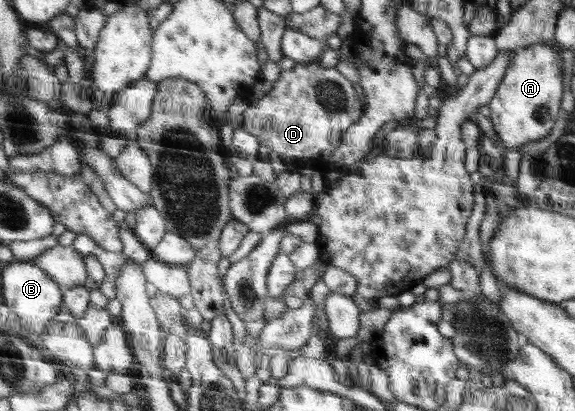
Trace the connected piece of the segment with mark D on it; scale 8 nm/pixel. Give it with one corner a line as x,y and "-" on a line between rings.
319,62
296,63
289,71
281,70
277,81
272,83
271,91
256,102
251,102
242,119
242,128
252,133
261,146
278,153
286,167
293,167
293,163
301,159
325,159
327,155
332,155
344,141
345,130
364,112
365,104
358,86
347,80
336,67
325,68

